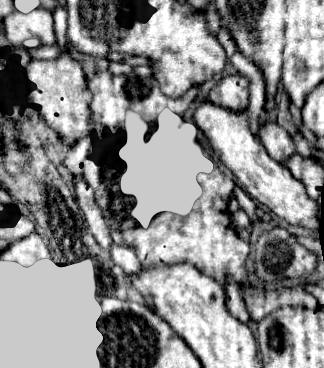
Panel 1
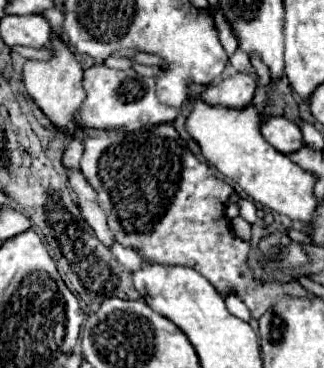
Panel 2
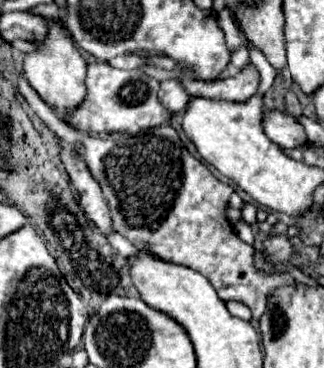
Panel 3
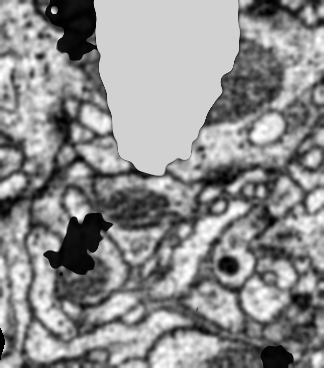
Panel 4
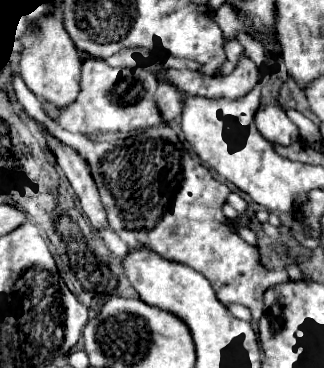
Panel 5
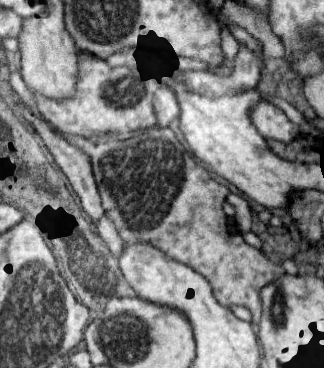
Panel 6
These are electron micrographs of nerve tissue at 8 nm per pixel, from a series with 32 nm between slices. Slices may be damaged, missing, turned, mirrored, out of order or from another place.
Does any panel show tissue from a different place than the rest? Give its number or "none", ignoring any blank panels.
4

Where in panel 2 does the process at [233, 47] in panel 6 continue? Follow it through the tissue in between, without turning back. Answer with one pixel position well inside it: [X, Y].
[240, 60]

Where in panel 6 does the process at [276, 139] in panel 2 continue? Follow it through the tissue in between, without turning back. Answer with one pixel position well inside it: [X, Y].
[271, 122]

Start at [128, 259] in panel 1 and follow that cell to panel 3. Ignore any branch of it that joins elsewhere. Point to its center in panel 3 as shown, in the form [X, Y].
[122, 245]

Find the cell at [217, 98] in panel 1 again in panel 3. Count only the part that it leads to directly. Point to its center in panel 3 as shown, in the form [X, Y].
[240, 88]

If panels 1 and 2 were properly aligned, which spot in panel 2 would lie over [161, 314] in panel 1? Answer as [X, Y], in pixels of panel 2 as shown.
[161, 312]

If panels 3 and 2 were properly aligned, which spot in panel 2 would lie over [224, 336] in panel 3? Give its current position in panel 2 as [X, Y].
[224, 337]

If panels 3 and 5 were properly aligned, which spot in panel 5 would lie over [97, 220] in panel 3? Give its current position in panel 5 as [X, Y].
[95, 224]

